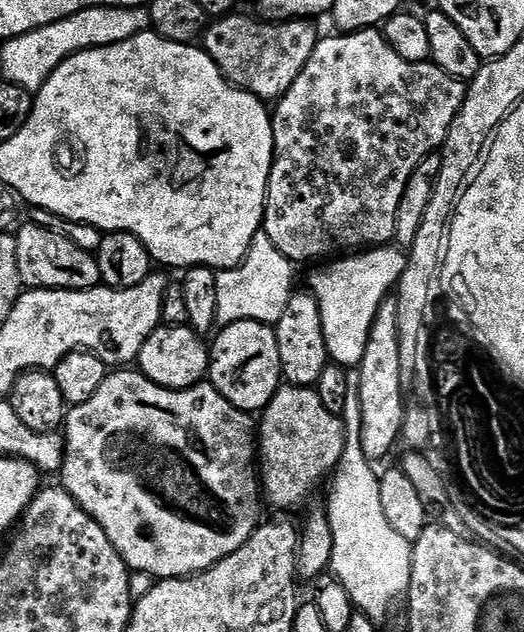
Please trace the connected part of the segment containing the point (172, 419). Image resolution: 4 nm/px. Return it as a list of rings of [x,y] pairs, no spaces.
[[[123,367],[118,371],[108,372],[105,383],[101,383],[101,387],[97,387],[96,394],[94,394],[88,402],[70,406],[67,410],[67,420],[65,422],[65,452],[63,454],[63,467],[61,470],[61,478],[62,477],[62,488],[66,489],[69,495],[73,495],[73,499],[77,499],[79,506],[81,506],[93,520],[97,523],[101,523],[101,531],[105,531],[105,535],[109,535],[109,543],[113,543],[113,547],[117,547],[117,551],[121,555],[121,559],[125,559],[128,569],[137,573],[147,573],[150,577],[156,579],[166,579],[168,577],[193,577],[197,573],[204,573],[206,569],[212,569],[214,565],[218,565],[220,561],[224,561],[229,555],[233,555],[233,551],[240,549],[240,547],[253,536],[256,529],[259,528],[261,522],[264,520],[263,509],[265,510],[265,497],[261,492],[261,469],[257,464],[256,418],[243,409],[233,407],[233,403],[229,403],[229,399],[225,399],[220,395],[220,393],[215,390],[215,386],[210,383],[194,385],[192,389],[166,389],[157,383],[153,383],[145,374],[131,367]]]

